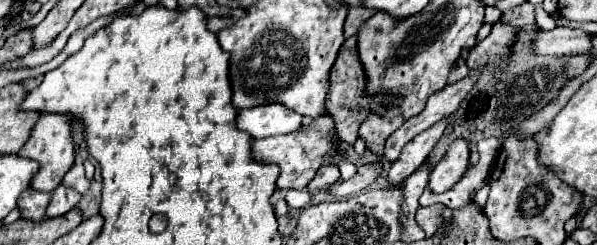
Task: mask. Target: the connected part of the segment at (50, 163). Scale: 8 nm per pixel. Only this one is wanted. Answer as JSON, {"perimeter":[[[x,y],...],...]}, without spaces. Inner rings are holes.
{"perimeter":[[[41,114],[39,120],[35,122],[33,130],[31,130],[27,144],[21,148],[19,156],[39,162],[39,172],[31,180],[31,188],[41,190],[41,192],[55,190],[59,186],[61,178],[65,176],[65,172],[71,168],[71,164],[75,160],[73,158],[73,138],[71,138],[69,118],[63,116],[63,114]]]}

